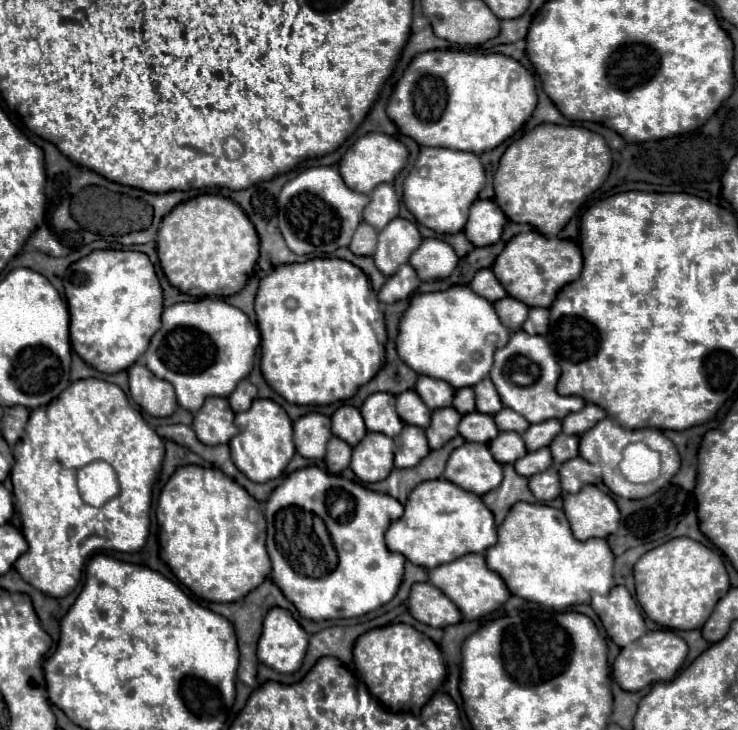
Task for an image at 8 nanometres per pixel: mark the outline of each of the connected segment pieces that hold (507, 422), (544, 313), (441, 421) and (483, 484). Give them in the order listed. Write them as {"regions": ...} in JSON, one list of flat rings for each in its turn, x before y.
{"regions":[[[502,408,496,416,494,416,494,422,498,426,500,432,508,432,508,430,514,430,518,434,522,434,530,424,526,418,522,418,520,414,516,414,514,410,510,408]],[[530,308,530,314,522,326,528,334,546,336,548,332,548,310,546,308]],[[452,408,444,410,434,410,432,412,432,424,426,428,426,438,432,450,442,448,448,440,452,440,458,434,458,424,460,424,462,414,456,414]],[[466,442,450,454,444,478,476,496,484,496,502,482,502,466,492,458,486,444]]]}

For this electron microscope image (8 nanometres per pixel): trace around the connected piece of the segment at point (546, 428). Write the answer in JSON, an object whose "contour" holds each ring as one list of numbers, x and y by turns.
{"contour":[[548,420,548,422,532,424,532,426,522,434,522,438,524,438,524,442,526,442,528,452,536,452,536,450,540,450,540,448,544,448,544,446,550,446,552,438,554,438,556,434,560,434,560,430,562,430,560,420]]}

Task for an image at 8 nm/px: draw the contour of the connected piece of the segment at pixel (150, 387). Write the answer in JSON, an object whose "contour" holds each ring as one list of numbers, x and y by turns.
{"contour":[[138,362,128,368,128,376,130,376,130,394,144,412,156,418,166,418,174,414,178,402,170,382,156,378,144,364]]}

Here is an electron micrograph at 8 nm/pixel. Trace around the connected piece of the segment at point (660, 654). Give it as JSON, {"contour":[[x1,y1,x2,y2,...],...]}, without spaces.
{"contour":[[654,630,648,632,644,638,632,642,632,646,626,646,620,650,618,658,612,666,612,676,620,684,622,690,638,692,654,682,668,682,672,680,678,670,682,668,688,654,688,646,682,638,678,638,672,630]]}

